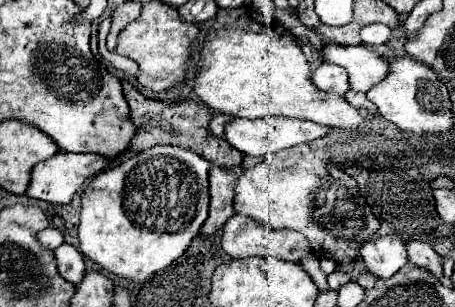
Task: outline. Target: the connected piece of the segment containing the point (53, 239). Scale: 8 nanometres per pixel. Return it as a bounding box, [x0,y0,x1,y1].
[37,227,64,251]

